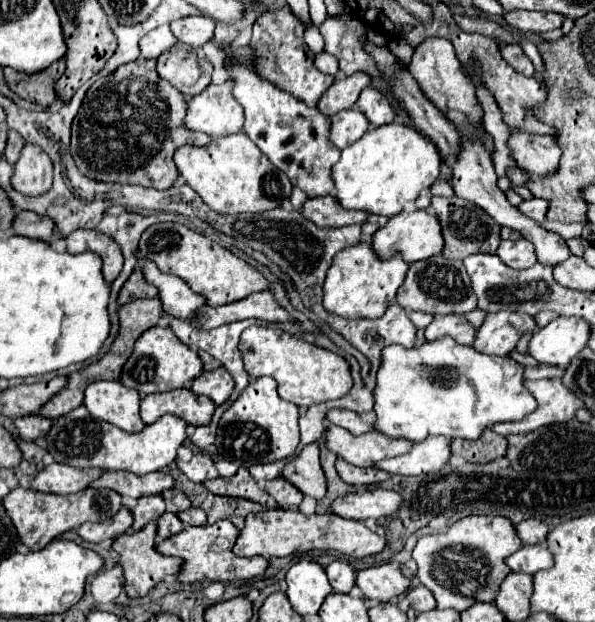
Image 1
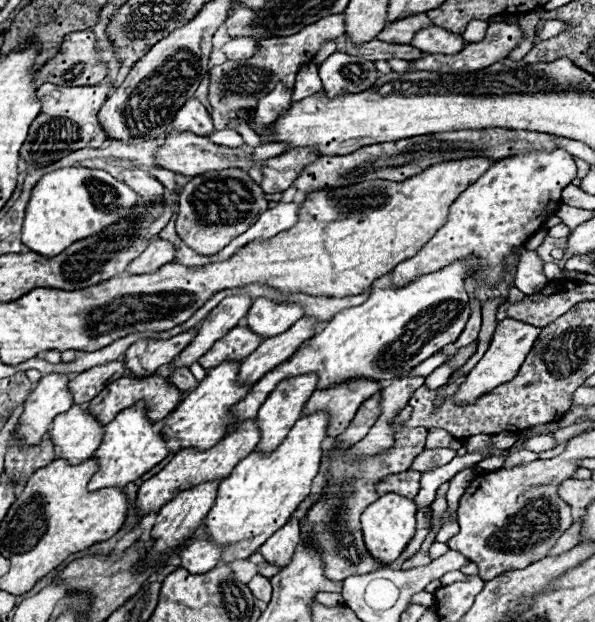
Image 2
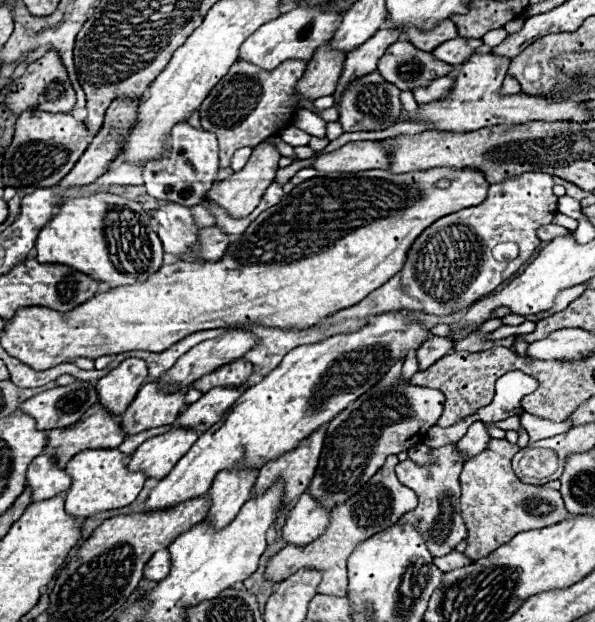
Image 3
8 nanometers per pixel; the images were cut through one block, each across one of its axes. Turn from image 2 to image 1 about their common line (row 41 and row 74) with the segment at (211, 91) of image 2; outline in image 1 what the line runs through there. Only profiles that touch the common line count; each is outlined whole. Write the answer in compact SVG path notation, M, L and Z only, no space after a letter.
M288 4L260 14L254 22L254 34L250 40L252 48L256 50L254 66L256 66L256 72L260 72L260 76L268 78L282 90L286 90L292 96L296 96L298 100L306 102L308 106L316 106L320 96L328 90L328 86L332 86L334 76L322 74L314 66L312 50L308 50L302 36L304 36L304 24L292 14Z

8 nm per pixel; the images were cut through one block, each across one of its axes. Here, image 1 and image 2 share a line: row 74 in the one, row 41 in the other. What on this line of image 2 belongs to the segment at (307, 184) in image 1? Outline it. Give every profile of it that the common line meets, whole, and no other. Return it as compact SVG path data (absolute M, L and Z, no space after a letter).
M252 36L232 38L230 42L226 42L222 46L222 52L226 54L228 60L246 60L246 58L254 56L256 50L258 50L258 40Z

